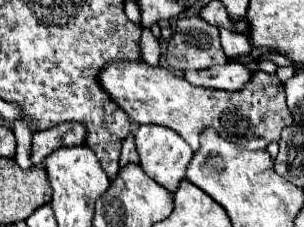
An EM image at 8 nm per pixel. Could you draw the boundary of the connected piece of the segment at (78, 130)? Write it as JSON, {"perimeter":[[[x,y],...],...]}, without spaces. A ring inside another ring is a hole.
{"perimeter":[[[65,122],[43,132],[35,132],[31,140],[31,162],[39,168],[47,154],[55,152],[57,148],[77,144],[85,144],[85,128],[79,122]]]}

